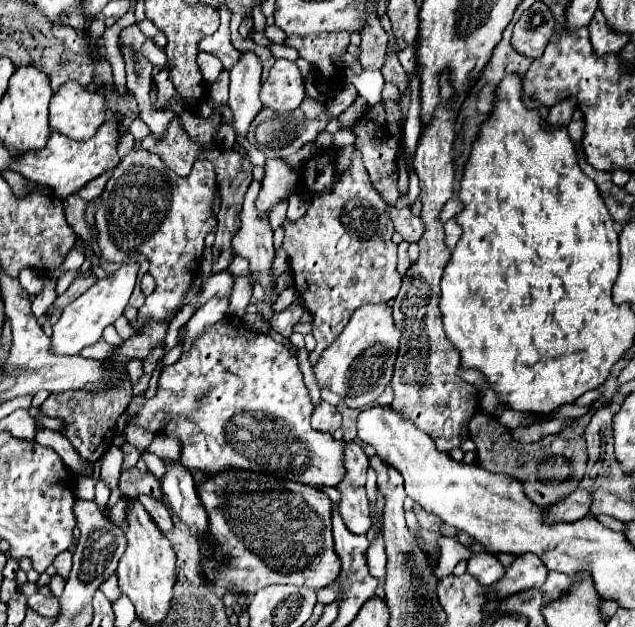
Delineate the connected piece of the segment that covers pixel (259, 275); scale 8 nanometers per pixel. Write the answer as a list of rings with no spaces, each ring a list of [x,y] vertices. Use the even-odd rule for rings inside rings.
[[[252,181],[244,197],[244,207],[240,211],[242,225],[236,237],[232,239],[232,249],[234,253],[250,261],[250,271],[264,289],[264,301],[268,301],[272,295],[278,295],[272,275],[272,263],[274,263],[272,229],[270,223],[266,219],[260,219],[256,213],[254,207],[256,195],[258,195],[258,181]]]

